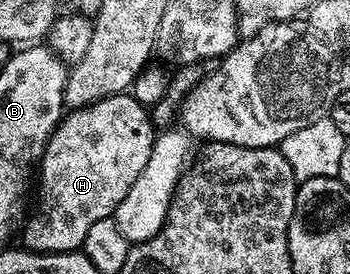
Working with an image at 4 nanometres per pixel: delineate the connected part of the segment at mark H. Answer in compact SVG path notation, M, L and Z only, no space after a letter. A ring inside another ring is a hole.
M126 92L69 111L51 134L39 161L40 193L28 225L22 228L23 247L30 252L83 249L90 226L112 216L130 186L138 182L138 174L153 152L155 134L147 107Z

